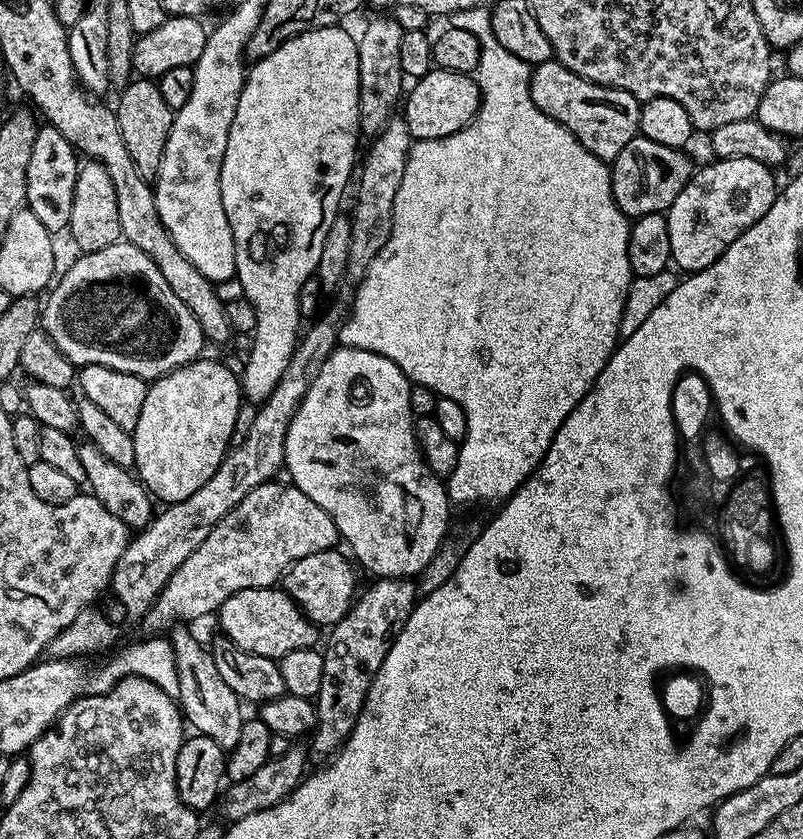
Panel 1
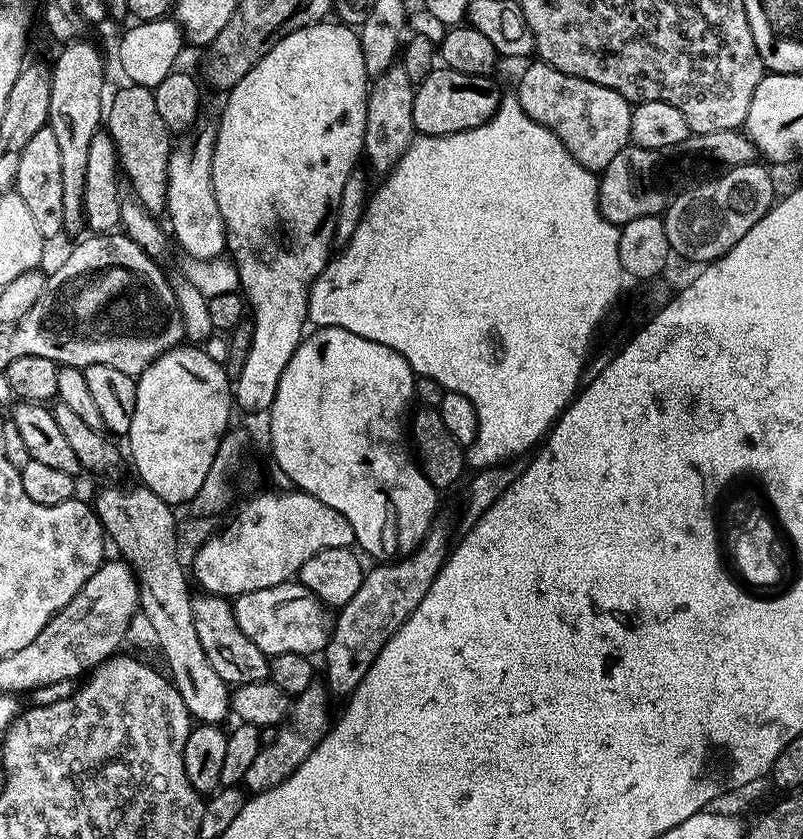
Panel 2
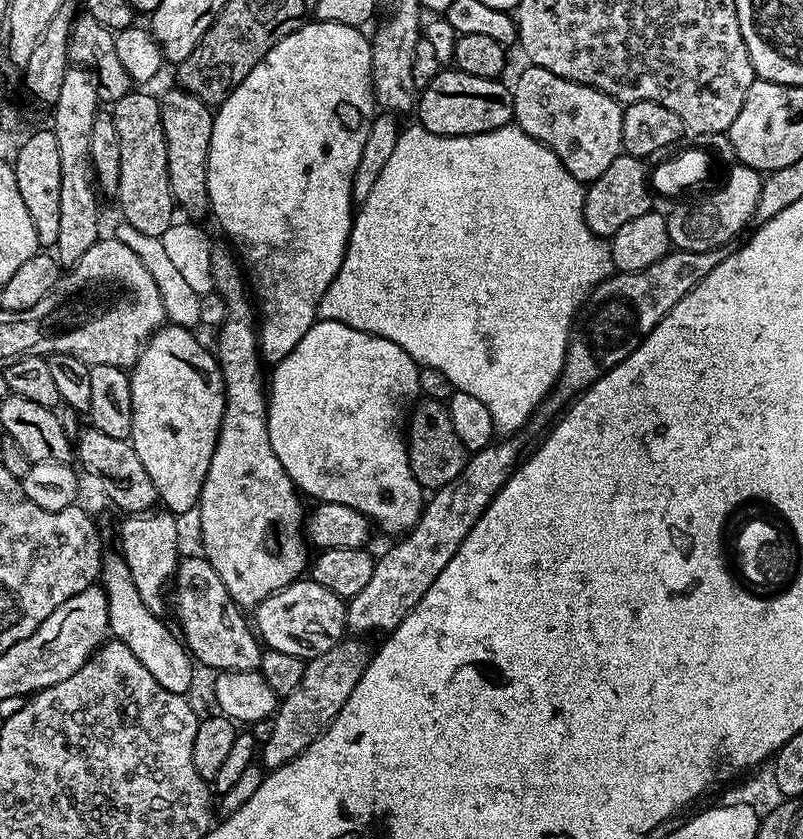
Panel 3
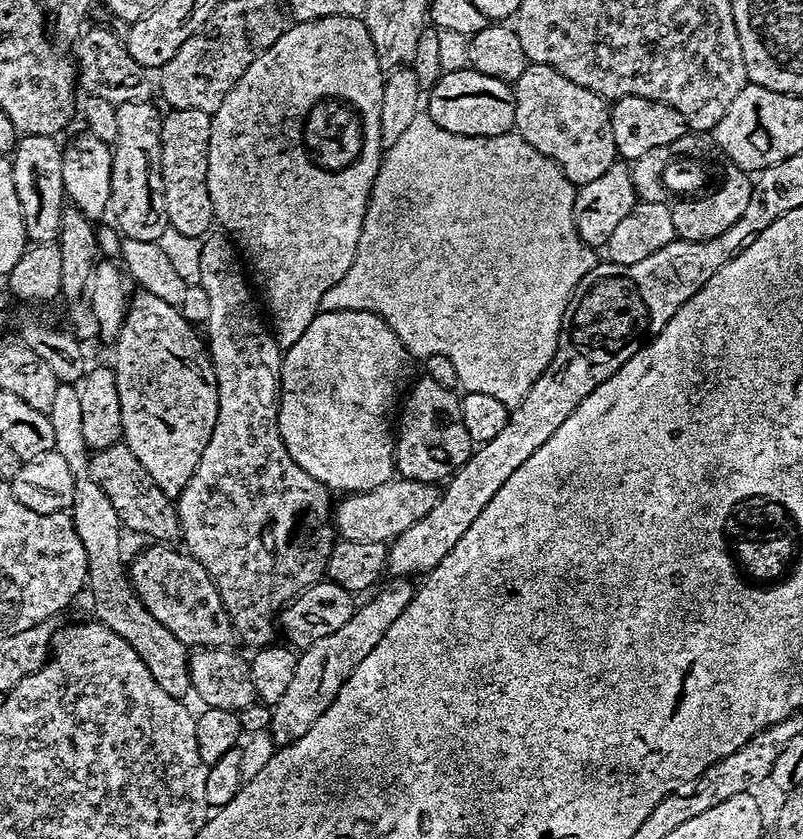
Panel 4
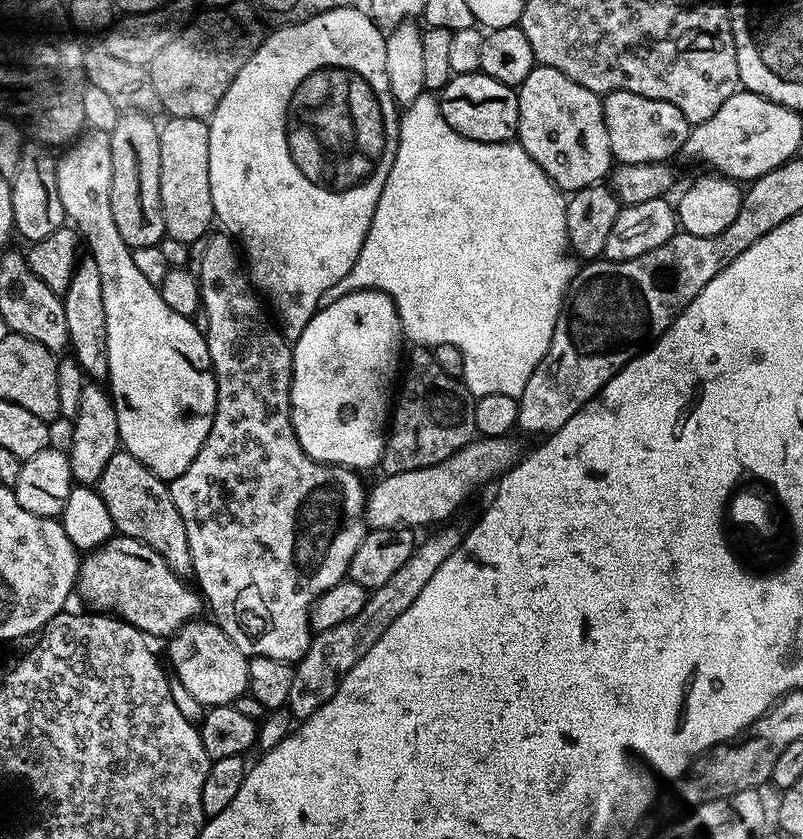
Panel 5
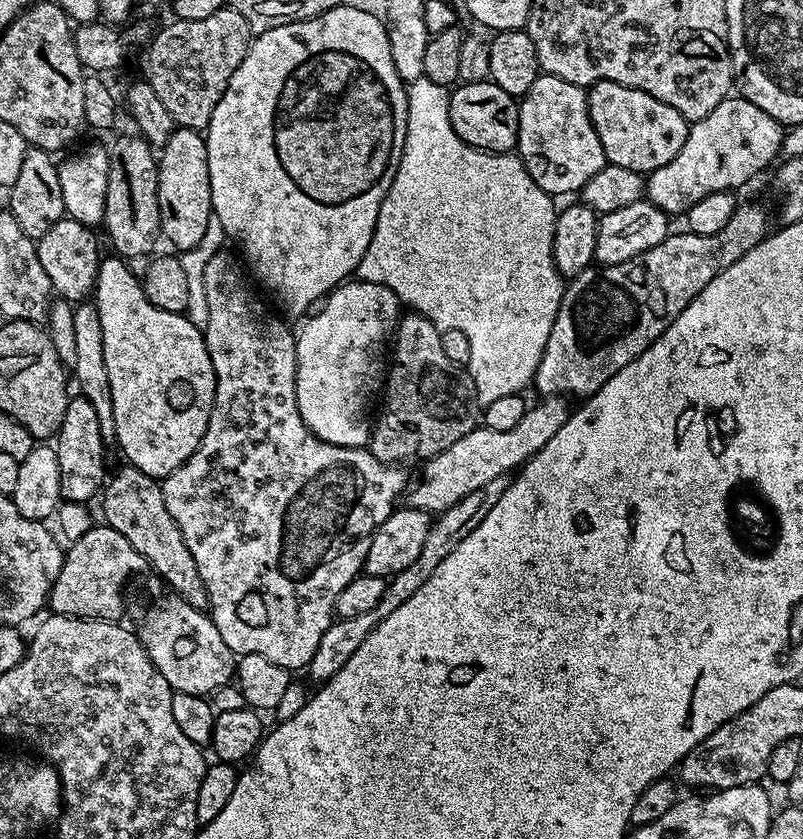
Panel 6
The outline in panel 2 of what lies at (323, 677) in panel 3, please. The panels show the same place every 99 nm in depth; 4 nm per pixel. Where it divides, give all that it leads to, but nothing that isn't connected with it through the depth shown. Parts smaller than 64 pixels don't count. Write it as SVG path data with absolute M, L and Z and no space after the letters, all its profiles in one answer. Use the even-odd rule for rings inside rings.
M314 682L291 701L288 716L275 729L276 737L272 744L265 743L258 758L254 758L254 763L250 765L250 770L246 770L246 778L242 784L249 793L265 792L286 782L286 778L290 778L290 774L294 774L294 770L298 770L298 766L302 766L302 762L310 758L310 754L316 749L318 742L322 742L330 727L328 700L330 701L330 693L327 687L323 683Z

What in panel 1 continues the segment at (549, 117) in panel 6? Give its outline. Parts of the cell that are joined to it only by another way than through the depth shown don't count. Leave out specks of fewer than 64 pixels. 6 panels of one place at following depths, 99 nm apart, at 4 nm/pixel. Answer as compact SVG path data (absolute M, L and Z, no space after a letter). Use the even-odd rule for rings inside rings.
M554 58L533 67L530 94L534 98L534 104L542 110L542 114L546 114L550 118L554 118L554 122L566 126L566 130L570 130L570 134L574 134L574 138L578 138L578 142L582 142L582 146L586 146L586 150L590 150L590 154L602 158L605 162L611 162L616 159L618 154L622 154L622 146L626 146L626 142L634 139L640 131L641 101L636 100L634 94L590 82L586 78L566 70L566 66L562 66Z

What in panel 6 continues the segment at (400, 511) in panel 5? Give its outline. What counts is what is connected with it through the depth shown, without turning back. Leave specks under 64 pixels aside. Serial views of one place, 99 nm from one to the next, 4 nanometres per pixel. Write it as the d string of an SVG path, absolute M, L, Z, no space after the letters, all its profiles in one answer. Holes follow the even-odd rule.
M546 396L539 401L541 404L533 403L528 409L528 413L518 422L518 426L512 427L511 430L490 430L483 426L477 426L466 438L458 438L454 446L442 450L438 455L423 461L420 477L415 477L414 483L407 489L406 500L409 505L418 510L429 514L439 514L446 511L450 506L462 502L466 494L478 490L478 486L486 486L486 482L494 482L494 478L499 476L508 476L515 473L521 466L527 464L530 457L538 454L558 430L568 421L570 415L569 401L562 396Z

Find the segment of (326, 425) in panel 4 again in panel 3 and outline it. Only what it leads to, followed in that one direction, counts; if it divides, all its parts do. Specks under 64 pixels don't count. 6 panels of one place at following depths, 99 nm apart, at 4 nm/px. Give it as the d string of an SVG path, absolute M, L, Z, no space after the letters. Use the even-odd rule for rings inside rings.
M317 319L312 329L302 338L302 342L298 342L298 346L294 346L294 350L290 350L290 354L286 358L282 358L280 363L271 369L270 391L266 396L270 446L274 446L274 454L278 454L278 462L282 462L286 474L290 474L290 478L295 482L297 489L305 497L313 496L313 501L326 504L350 506L362 515L371 518L375 523L377 520L386 531L396 532L395 534L403 534L414 527L421 512L424 511L426 492L425 489L421 488L420 483L416 481L410 470L408 446L404 433L406 412L400 408L406 407L405 409L407 409L409 407L408 400L413 399L412 401L415 401L421 395L419 388L420 370L421 365L417 364L414 358L410 358L410 354L406 354L406 350L402 350L402 346L398 346L381 336L375 336L362 330L354 330L342 322L321 319Z

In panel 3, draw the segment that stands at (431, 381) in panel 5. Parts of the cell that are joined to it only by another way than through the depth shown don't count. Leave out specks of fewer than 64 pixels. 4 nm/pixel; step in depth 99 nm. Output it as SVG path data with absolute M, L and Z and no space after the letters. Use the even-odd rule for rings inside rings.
M424 398L415 407L411 409L406 420L406 443L410 470L421 488L435 490L446 486L446 482L454 482L454 478L462 474L470 453L462 446L454 425L450 423L448 409L441 401Z

